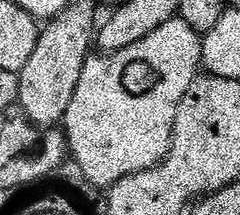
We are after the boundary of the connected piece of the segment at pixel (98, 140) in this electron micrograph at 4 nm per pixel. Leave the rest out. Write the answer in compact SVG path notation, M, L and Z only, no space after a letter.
M178 17L166 21L166 25L158 25L158 29L154 29L154 33L150 33L150 37L142 37L142 41L137 41L136 44L130 45L126 49L111 53L93 54L86 61L86 65L82 69L82 77L78 77L78 89L74 89L74 101L70 101L70 109L66 109L62 124L62 130L66 136L71 158L76 158L76 163L80 166L80 171L84 174L85 181L93 183L96 187L111 189L115 183L122 181L126 177L130 177L134 173L142 173L146 169L157 167L167 157L168 150L172 144L174 121L178 117L178 109L182 105L182 97L186 97L186 89L190 89L190 85L198 78L198 72L201 70L201 67L201 36L197 35L194 29L190 29L190 25L186 25L186 21L182 21Z

